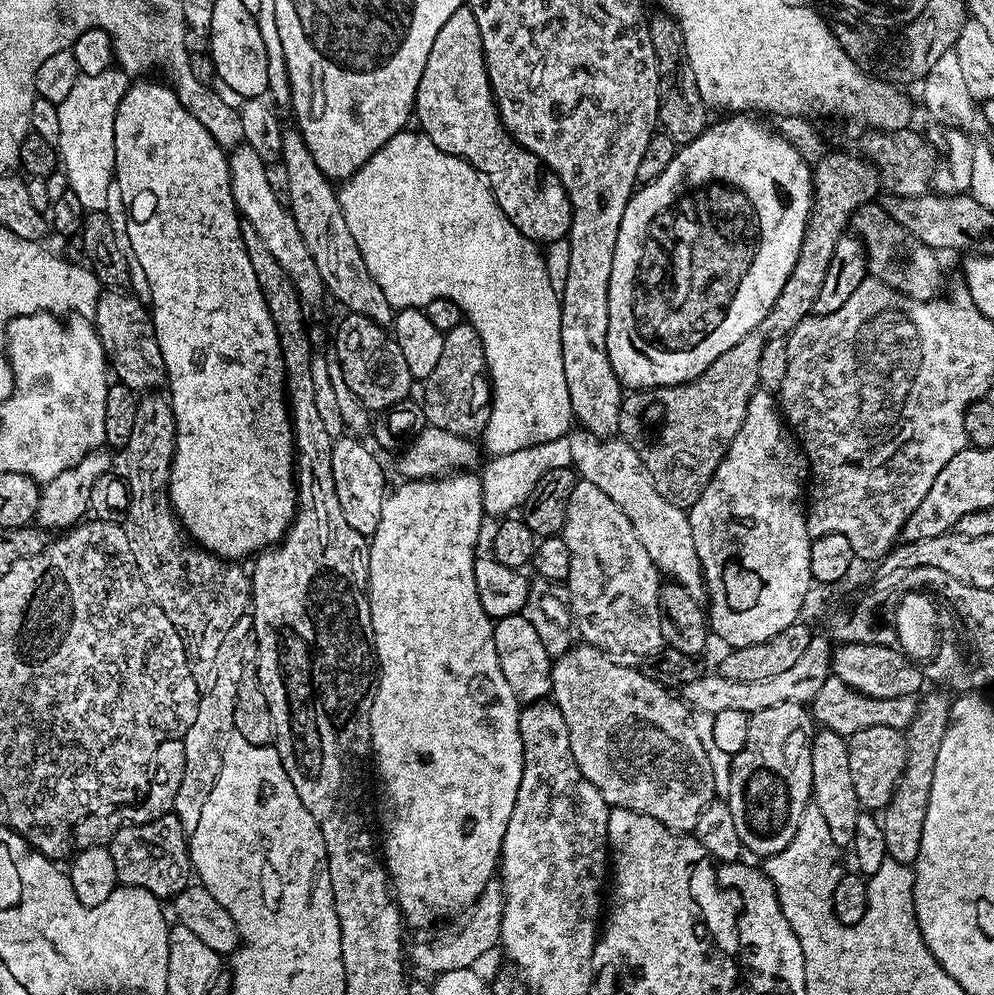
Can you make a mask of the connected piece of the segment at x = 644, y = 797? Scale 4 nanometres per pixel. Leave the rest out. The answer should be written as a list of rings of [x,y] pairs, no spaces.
[[[583,642],[577,643],[568,652],[555,657],[551,677],[552,690],[550,696],[558,706],[558,710],[562,710],[562,718],[566,718],[566,730],[570,734],[570,754],[574,754],[574,762],[578,762],[578,770],[584,775],[585,780],[589,780],[594,785],[598,794],[602,794],[606,803],[612,808],[625,808],[626,810],[634,810],[638,814],[646,814],[650,818],[662,822],[662,826],[666,826],[672,832],[695,833],[696,823],[702,814],[702,810],[706,810],[709,804],[713,803],[717,791],[714,786],[714,774],[710,766],[710,758],[706,754],[706,750],[702,750],[702,742],[696,733],[697,725],[688,721],[688,714],[690,714],[688,704],[680,698],[675,700],[672,697],[675,695],[669,689],[663,688],[661,684],[650,678],[646,678],[639,667],[614,662],[605,652],[598,650],[593,644]]]

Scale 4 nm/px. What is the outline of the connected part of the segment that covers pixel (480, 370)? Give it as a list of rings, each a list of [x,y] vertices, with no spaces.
[[[465,322],[444,333],[438,366],[423,381],[422,388],[424,418],[431,427],[469,438],[483,433],[492,413],[492,385],[482,338],[478,338],[478,330],[472,324]]]

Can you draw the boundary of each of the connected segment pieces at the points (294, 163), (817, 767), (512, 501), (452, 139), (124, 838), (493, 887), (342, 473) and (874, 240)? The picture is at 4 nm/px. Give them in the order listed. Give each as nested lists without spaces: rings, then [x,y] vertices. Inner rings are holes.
[[[288,126],[282,132],[282,163],[286,166],[286,175],[290,178],[290,194],[286,207],[292,213],[294,222],[306,241],[310,255],[314,257],[314,266],[318,266],[318,274],[322,274],[322,282],[327,295],[332,296],[353,316],[365,316],[375,324],[391,325],[394,310],[390,302],[386,302],[386,294],[382,294],[382,286],[374,282],[374,274],[366,270],[366,261],[362,259],[362,250],[358,250],[358,242],[354,242],[354,234],[350,234],[350,226],[346,226],[346,214],[342,214],[340,197],[333,181],[318,170],[318,162],[310,154],[306,142],[295,127]]]
[[[820,730],[812,737],[812,800],[822,818],[826,818],[837,849],[847,849],[854,838],[854,826],[858,826],[862,809],[858,794],[854,794],[854,778],[850,775],[848,740],[836,732]]]
[[[568,437],[555,439],[551,442],[539,443],[537,446],[528,446],[523,450],[516,450],[511,454],[495,456],[489,459],[484,472],[480,474],[482,486],[482,498],[484,513],[487,517],[502,518],[523,507],[528,496],[542,480],[543,475],[552,470],[569,468],[572,465],[573,454],[571,453]]]
[[[465,6],[454,10],[454,14],[446,18],[442,30],[438,30],[438,38],[434,38],[434,46],[430,46],[430,58],[426,58],[426,70],[422,70],[422,82],[418,82],[414,114],[422,122],[420,131],[430,138],[430,142],[434,142],[434,146],[438,146],[438,150],[474,165],[477,172],[487,179],[498,206],[506,218],[518,226],[521,234],[537,242],[551,242],[567,237],[572,225],[568,191],[554,174],[544,174],[540,181],[536,181],[536,155],[517,144],[504,128],[500,114],[496,111],[496,98],[492,95],[488,81],[478,22],[474,20],[471,8]]]
[[[169,814],[147,820],[144,824],[127,824],[106,846],[114,858],[116,878],[121,885],[145,888],[161,898],[174,898],[189,887],[188,875],[191,877],[194,872],[188,841],[189,837],[176,815]]]
[[[492,879],[483,888],[482,894],[463,915],[462,924],[444,932],[434,934],[433,945],[424,948],[424,956],[420,956],[414,966],[420,971],[424,964],[428,964],[428,974],[439,974],[450,970],[470,968],[478,964],[478,960],[486,955],[492,948],[499,945],[501,936],[501,918],[504,913],[503,885]]]
[[[352,434],[335,437],[332,445],[332,469],[334,470],[334,490],[338,490],[338,502],[346,522],[366,538],[371,538],[378,530],[382,518],[382,506],[390,484],[384,481],[384,468],[380,460],[363,444],[363,439]]]
[[[883,203],[863,204],[852,215],[850,228],[864,244],[864,254],[868,259],[868,276],[893,288],[912,300],[930,300],[941,295],[940,260],[937,249],[926,246],[910,230],[898,226],[890,214],[886,214]]]

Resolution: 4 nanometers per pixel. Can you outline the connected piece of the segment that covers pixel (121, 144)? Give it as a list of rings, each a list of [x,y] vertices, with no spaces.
[[[140,78],[129,83],[128,93],[118,106],[118,114],[114,120],[114,158],[114,184],[119,192],[120,188],[124,188],[120,196],[128,203],[127,243],[138,258],[135,267],[146,270],[146,278],[150,282],[150,315],[152,323],[156,325],[158,346],[164,355],[164,369],[168,375],[166,392],[176,419],[176,453],[172,459],[172,474],[168,479],[168,500],[184,531],[199,547],[205,548],[213,556],[240,562],[243,561],[243,556],[255,557],[284,539],[292,521],[296,519],[298,485],[294,475],[294,441],[290,405],[286,399],[284,358],[274,318],[270,318],[270,310],[258,286],[254,266],[250,266],[250,254],[246,254],[242,238],[242,217],[236,210],[232,193],[228,156],[225,149],[220,148],[214,138],[210,138],[210,130],[206,130],[206,126],[202,126],[202,122],[198,122],[198,118],[194,118],[194,114],[190,114],[190,110],[182,106],[171,86],[164,82],[155,84],[152,78]]]

